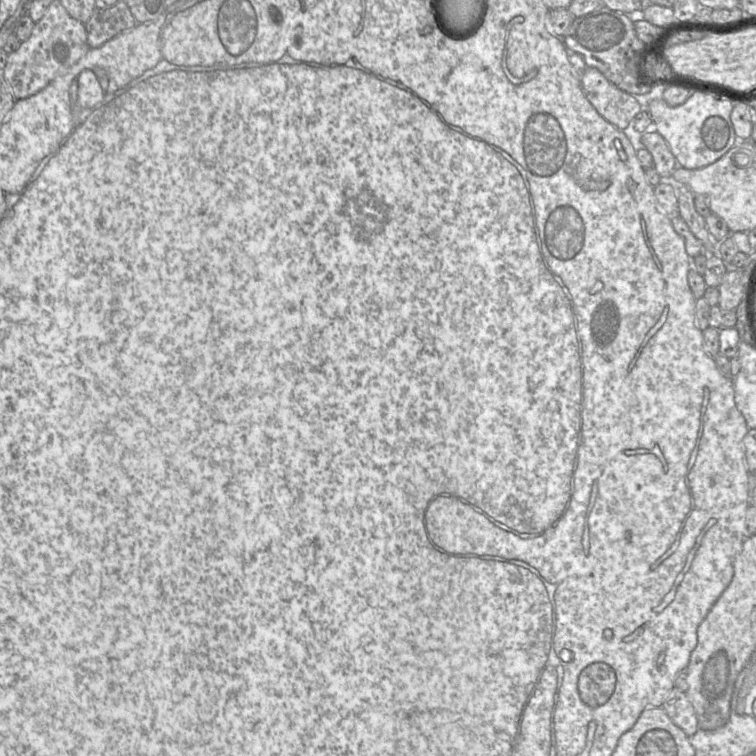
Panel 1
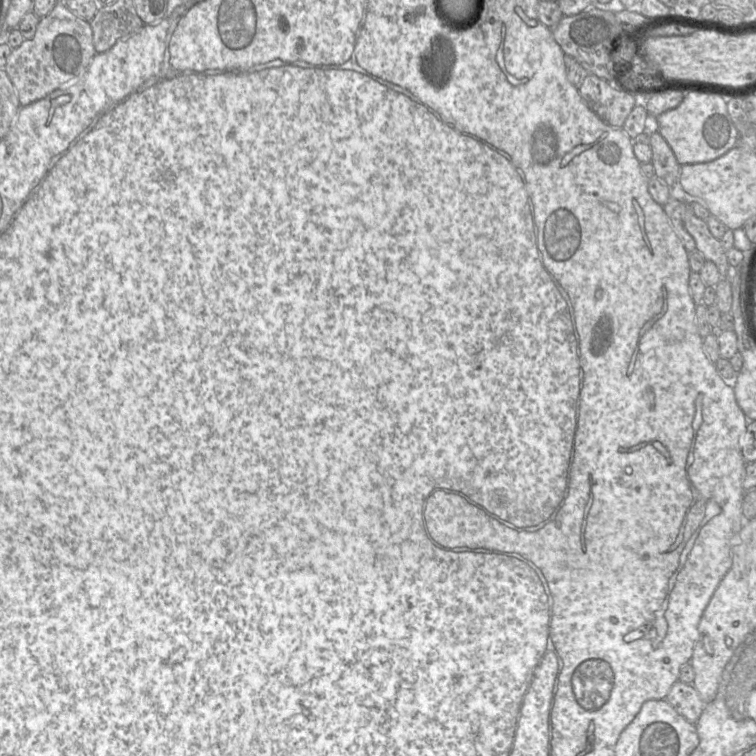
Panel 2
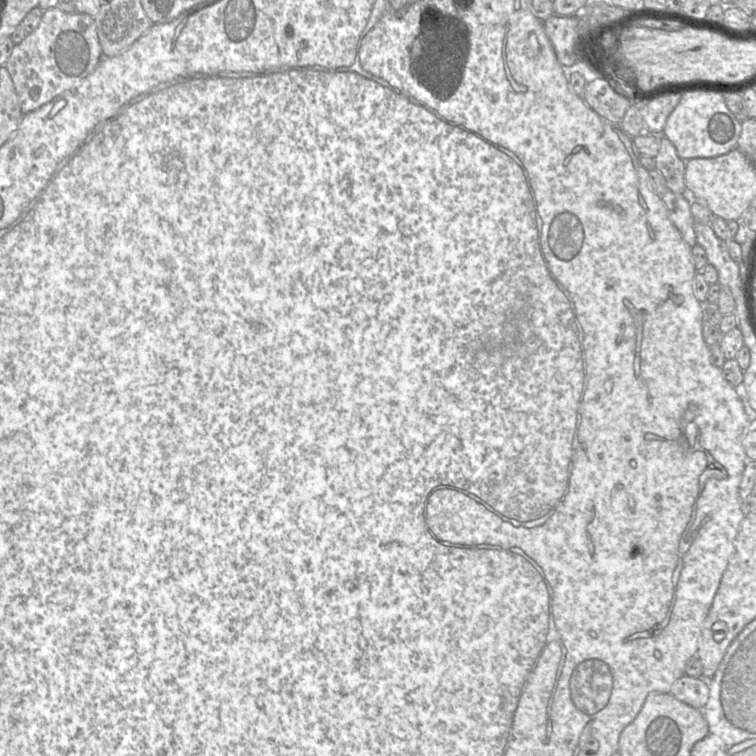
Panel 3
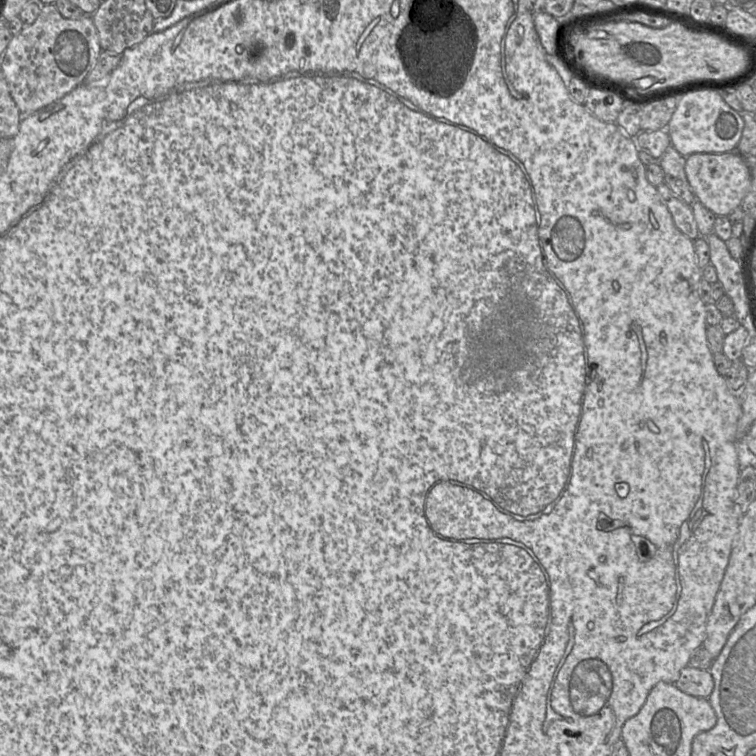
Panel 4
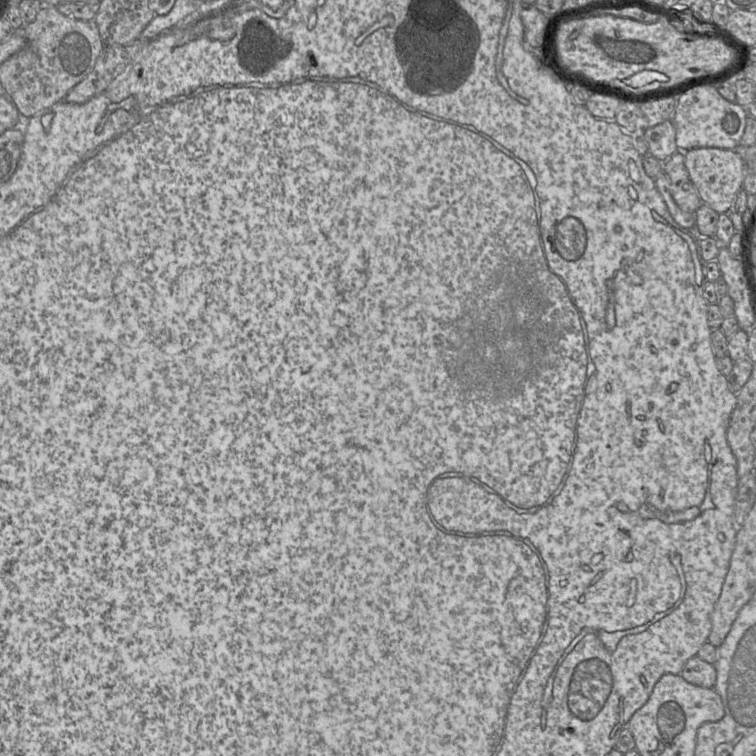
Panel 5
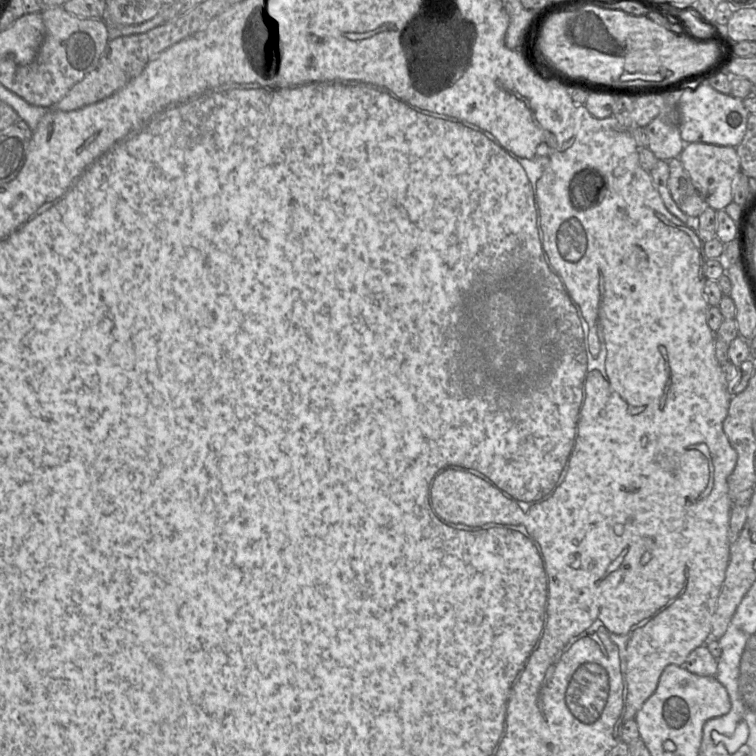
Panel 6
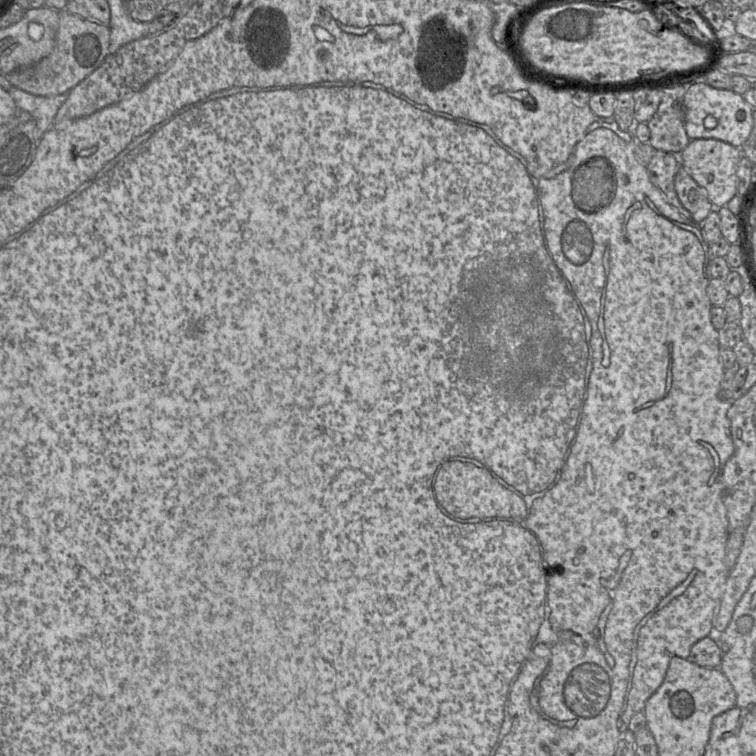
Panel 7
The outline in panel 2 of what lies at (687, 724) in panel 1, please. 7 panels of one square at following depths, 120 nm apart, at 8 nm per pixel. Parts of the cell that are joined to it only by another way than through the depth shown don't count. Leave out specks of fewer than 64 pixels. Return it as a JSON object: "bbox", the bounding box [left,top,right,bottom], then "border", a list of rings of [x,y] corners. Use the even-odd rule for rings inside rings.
{"bbox":[665,681,705,724],"border":[[[677,681],[665,700],[688,722],[695,724],[702,714],[705,703],[692,684]]]}

